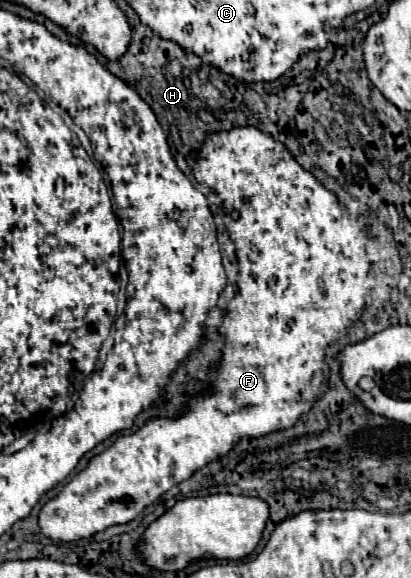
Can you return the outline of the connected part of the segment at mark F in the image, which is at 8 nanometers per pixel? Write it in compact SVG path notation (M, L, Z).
M235 127L231 131L223 131L223 133L213 133L213 135L207 135L205 139L205 147L199 151L197 155L197 165L193 169L197 181L201 187L205 189L213 189L219 197L221 197L221 209L225 213L225 221L227 221L227 229L229 229L229 235L235 243L235 251L237 251L237 261L239 261L239 277L241 277L241 283L239 283L239 293L235 295L235 299L229 301L227 305L227 315L221 323L221 333L225 335L225 349L223 349L223 359L221 359L221 365L219 365L219 371L211 377L213 379L213 385L215 385L215 393L211 395L199 395L195 399L189 401L189 407L185 411L185 415L181 415L181 419L155 419L155 421L149 421L145 427L141 427L137 433L133 435L123 435L119 437L107 451L103 451L101 455L95 455L87 469L83 469L81 473L77 473L63 489L61 493L47 501L45 507L41 509L39 513L39 527L43 531L43 535L51 537L51 539L57 539L57 541L77 541L77 539L83 539L83 537L91 537L99 531L105 531L107 527L111 525L121 525L121 523L129 523L133 521L147 505L151 505L153 501L157 501L165 491L169 491L173 485L189 479L193 475L193 471L197 471L199 467L207 465L209 461L213 461L215 457L221 457L225 455L229 449L233 449L235 441L241 439L241 437L261 437L261 435L267 435L271 431L277 431L277 429L287 429L291 425L295 425L295 421L299 419L301 413L307 413L313 403L325 393L327 385L325 383L313 383L313 379L319 375L319 373L327 373L327 365L323 361L323 353L325 353L325 347L335 341L341 333L345 333L345 329L361 315L361 309L365 305L365 297L369 295L369 287L367 287L367 273L369 273L369 251L365 247L365 239L367 239L367 231L359 227L359 221L357 221L357 215L355 213L347 213L343 205L337 203L335 195L331 191L327 191L309 171L305 171L291 155L289 151L279 143L275 141L273 137L261 133L259 129L255 127Z

